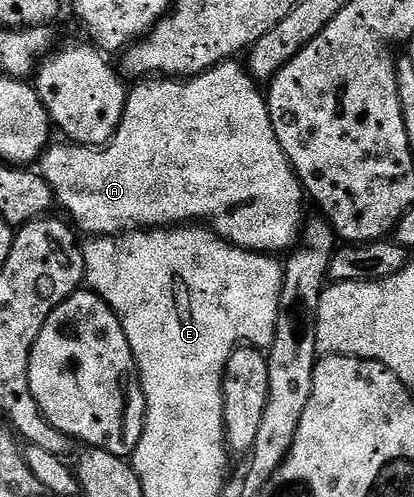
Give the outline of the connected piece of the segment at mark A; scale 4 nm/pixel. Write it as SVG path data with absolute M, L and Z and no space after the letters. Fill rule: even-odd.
M233 59L222 61L220 65L208 69L206 73L201 73L197 77L138 80L134 84L137 86L134 89L132 86L128 90L123 119L109 144L104 147L90 147L76 143L50 144L39 158L39 172L46 183L53 188L56 204L62 205L69 212L68 220L82 234L85 232L85 235L94 237L112 237L118 233L136 233L138 229L160 229L162 227L177 227L182 223L204 223L224 241L238 245L241 249L250 249L252 253L281 255L281 252L284 254L298 244L303 233L303 220L307 215L305 214L307 194L302 189L297 172L291 167L283 147L279 147L279 139L275 139L275 127L271 127L271 115L266 94L262 90L261 93L257 90L260 89L258 82L253 80L248 68L244 64L236 65L237 63Z

